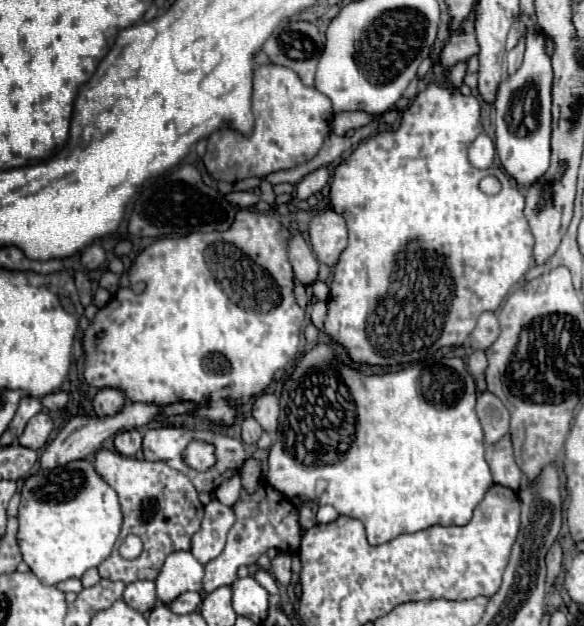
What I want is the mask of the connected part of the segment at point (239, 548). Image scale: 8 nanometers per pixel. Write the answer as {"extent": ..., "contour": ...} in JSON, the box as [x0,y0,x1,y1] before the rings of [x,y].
{"extent":[203,485,299,593],"contour":[[[261,485],[253,495],[241,491],[241,499],[233,505],[235,509],[235,525],[229,531],[227,545],[223,553],[205,565],[203,589],[207,593],[215,591],[221,585],[231,585],[235,581],[235,573],[241,565],[257,563],[259,555],[263,555],[269,547],[275,547],[285,553],[295,553],[299,549],[299,515],[297,507],[289,503],[281,493],[277,493],[271,485]]]}

